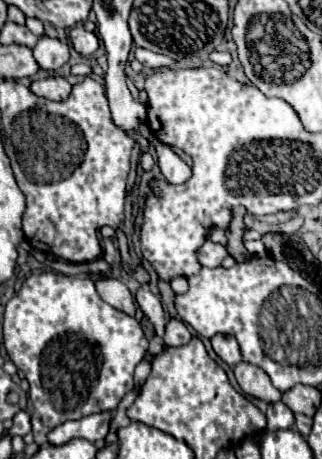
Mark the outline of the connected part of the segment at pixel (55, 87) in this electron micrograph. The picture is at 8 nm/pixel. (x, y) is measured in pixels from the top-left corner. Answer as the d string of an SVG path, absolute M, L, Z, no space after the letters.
M54 75L54 77L46 77L46 79L36 79L36 81L32 81L30 89L32 89L36 95L46 97L46 99L50 99L50 101L62 101L62 99L66 99L66 97L70 95L72 85L70 85L64 77Z

